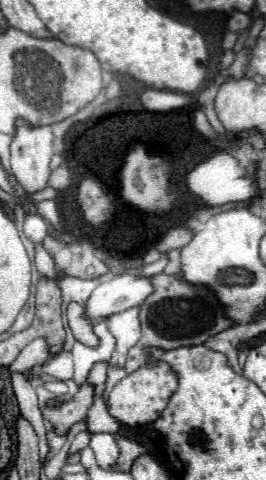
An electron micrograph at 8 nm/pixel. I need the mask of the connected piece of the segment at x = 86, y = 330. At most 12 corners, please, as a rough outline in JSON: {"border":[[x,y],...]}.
{"border":[[68,306],[68,324],[74,338],[86,346],[98,346],[94,322],[84,318],[84,308]]}

